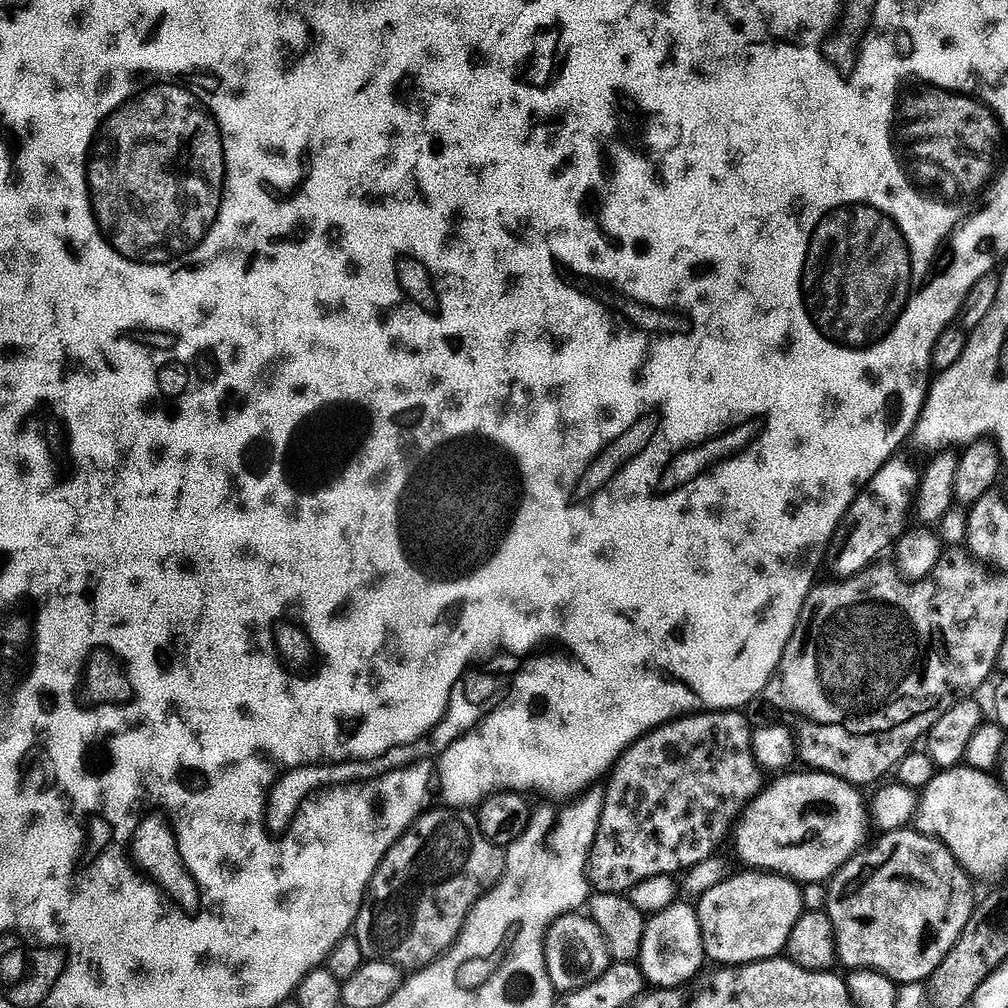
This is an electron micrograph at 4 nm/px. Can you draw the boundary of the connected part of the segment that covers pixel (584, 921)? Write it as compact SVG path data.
M569 914L560 916L550 927L548 933L544 936L544 961L548 977L552 983L553 989L560 994L575 993L577 988L583 988L592 983L597 976L603 976L610 967L610 953L608 944L604 941L596 923L584 914Z

